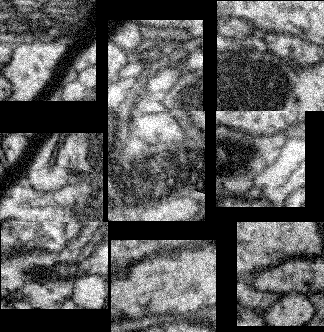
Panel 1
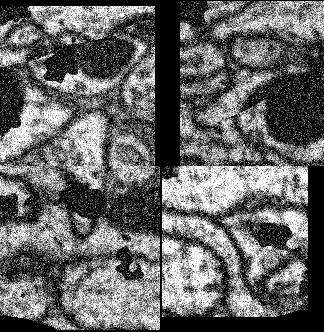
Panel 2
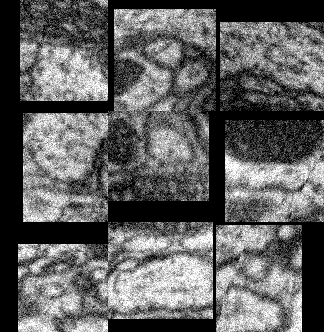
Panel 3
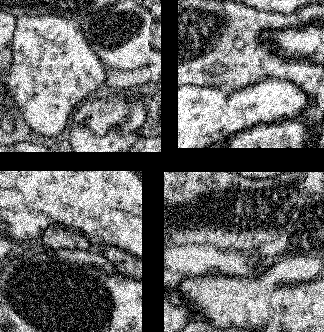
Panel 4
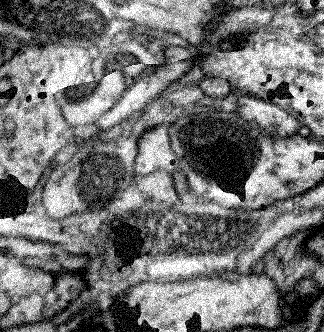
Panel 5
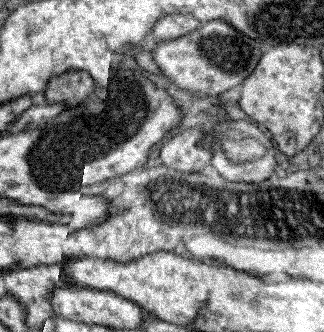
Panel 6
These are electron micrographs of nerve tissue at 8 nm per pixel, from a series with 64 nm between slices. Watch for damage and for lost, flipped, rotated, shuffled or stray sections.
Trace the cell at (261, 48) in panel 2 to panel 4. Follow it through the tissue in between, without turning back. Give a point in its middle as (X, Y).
(55, 237)

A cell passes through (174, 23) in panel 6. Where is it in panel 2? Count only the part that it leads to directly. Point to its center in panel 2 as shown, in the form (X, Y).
(27, 34)

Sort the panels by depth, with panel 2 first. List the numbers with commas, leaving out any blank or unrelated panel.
2, 6, 4, 3, 1, 5

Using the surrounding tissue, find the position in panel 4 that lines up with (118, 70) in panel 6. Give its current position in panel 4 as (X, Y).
(25, 254)

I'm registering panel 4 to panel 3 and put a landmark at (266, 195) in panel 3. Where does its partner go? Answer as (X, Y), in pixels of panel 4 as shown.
(263, 13)

